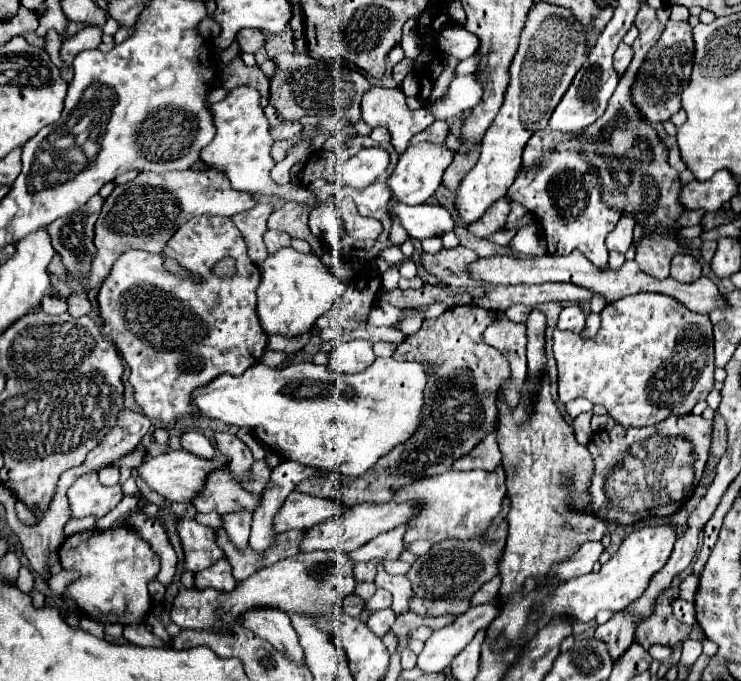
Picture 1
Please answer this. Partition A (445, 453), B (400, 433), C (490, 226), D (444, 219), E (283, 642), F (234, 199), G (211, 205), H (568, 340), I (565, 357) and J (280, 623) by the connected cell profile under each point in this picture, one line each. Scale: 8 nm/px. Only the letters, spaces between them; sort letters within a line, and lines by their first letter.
A
B
C
D
E J
F G
H I

